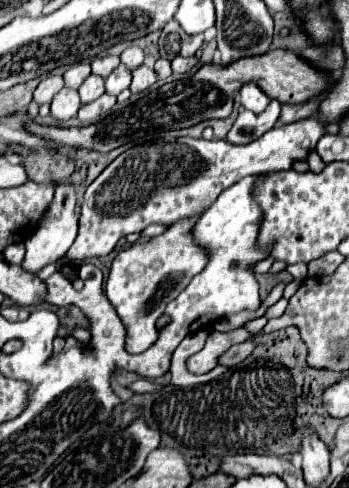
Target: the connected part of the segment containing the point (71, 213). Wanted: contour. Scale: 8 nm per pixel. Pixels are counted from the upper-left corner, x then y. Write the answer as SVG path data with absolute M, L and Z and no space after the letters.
M53 182L55 184L55 196L53 202L49 204L47 212L43 214L41 222L37 224L37 228L33 230L33 234L25 240L27 246L27 254L25 260L21 264L23 270L35 274L39 272L43 266L51 264L51 262L59 262L65 252L71 248L75 236L77 236L77 228L79 228L79 214L77 214L77 196L75 196L75 188L69 182Z

